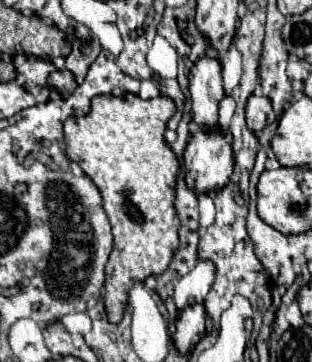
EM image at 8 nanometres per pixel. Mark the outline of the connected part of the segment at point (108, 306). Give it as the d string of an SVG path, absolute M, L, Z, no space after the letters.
M136 94L116 96L94 96L92 110L82 118L68 118L64 122L64 142L66 156L76 162L86 176L98 186L104 198L104 210L112 224L114 250L106 264L106 286L104 286L104 306L107 319L119 323L128 302L128 292L136 282L146 280L148 276L158 276L166 272L176 248L178 248L178 228L180 220L174 208L176 200L176 176L178 176L178 158L164 140L166 122L174 116L176 106L168 96L158 96L152 100L142 100Z

